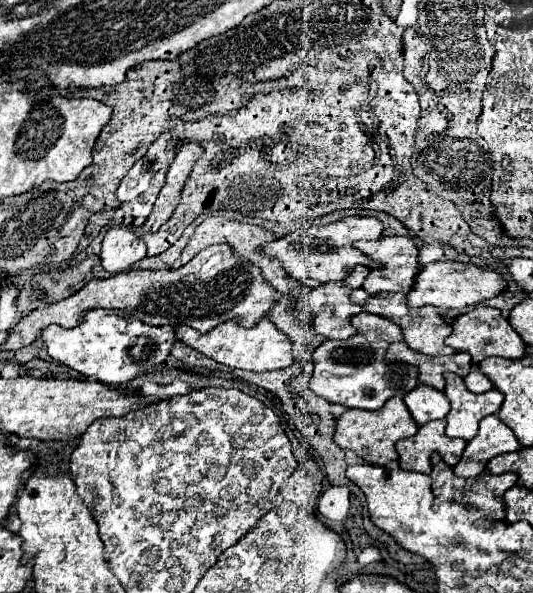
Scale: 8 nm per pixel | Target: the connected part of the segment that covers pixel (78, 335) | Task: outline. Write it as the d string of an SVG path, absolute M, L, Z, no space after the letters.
M90 310L84 314L84 320L70 330L48 326L42 332L42 340L46 342L50 358L70 366L88 380L98 380L108 386L124 386L134 378L154 370L168 358L176 342L172 330L164 330L162 326L148 326L142 324L142 320L110 310Z

